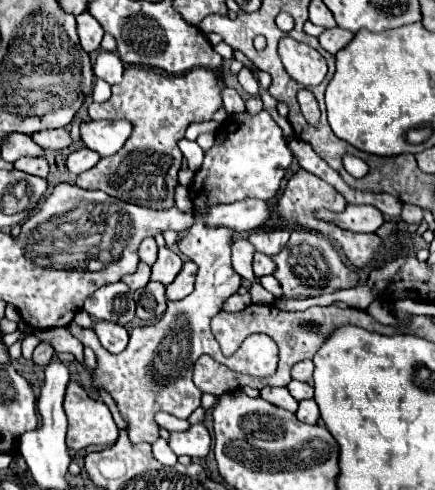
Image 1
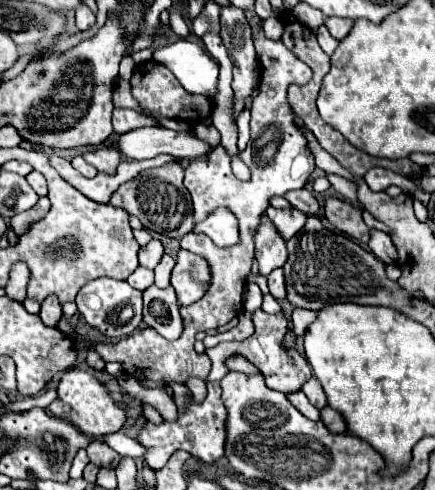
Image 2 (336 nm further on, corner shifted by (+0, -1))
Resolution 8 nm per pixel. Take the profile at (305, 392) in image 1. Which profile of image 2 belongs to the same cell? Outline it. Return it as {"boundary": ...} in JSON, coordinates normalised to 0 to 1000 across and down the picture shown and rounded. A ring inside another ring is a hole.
{"boundary":[[[717,767],[699,788],[694,788],[694,800],[708,808],[708,816],[726,829],[726,833],[745,833],[749,824],[754,824],[754,816],[749,816],[749,804],[745,804],[745,796],[740,796],[740,788],[731,784],[731,776]]]}

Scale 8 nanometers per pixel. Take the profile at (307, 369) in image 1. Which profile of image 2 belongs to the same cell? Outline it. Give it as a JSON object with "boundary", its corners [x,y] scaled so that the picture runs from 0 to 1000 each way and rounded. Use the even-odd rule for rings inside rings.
{"boundary":[[[589,633],[584,637],[584,682],[579,690],[561,694],[561,698],[547,698],[547,710],[533,706],[533,710],[520,710],[529,714],[524,722],[538,722],[538,718],[552,718],[570,731],[579,731],[579,743],[589,751],[598,751],[607,759],[607,771],[611,771],[611,784],[616,792],[625,796],[639,796],[653,804],[667,804],[667,800],[680,800],[694,792],[694,784],[703,776],[713,776],[717,767],[717,751],[708,743],[708,735],[685,722],[676,710],[657,710],[653,702],[653,690],[657,690],[657,678],[662,678],[662,653],[653,645],[653,637],[639,637],[639,641],[611,641],[607,633]]]}

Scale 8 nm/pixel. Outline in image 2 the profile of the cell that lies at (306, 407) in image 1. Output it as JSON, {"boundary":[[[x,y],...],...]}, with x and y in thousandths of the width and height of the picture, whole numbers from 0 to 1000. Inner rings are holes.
{"boundary":[[[759,829],[740,833],[740,861],[754,869],[759,882],[768,886],[791,886],[795,882],[795,861],[786,853],[786,845]]]}

